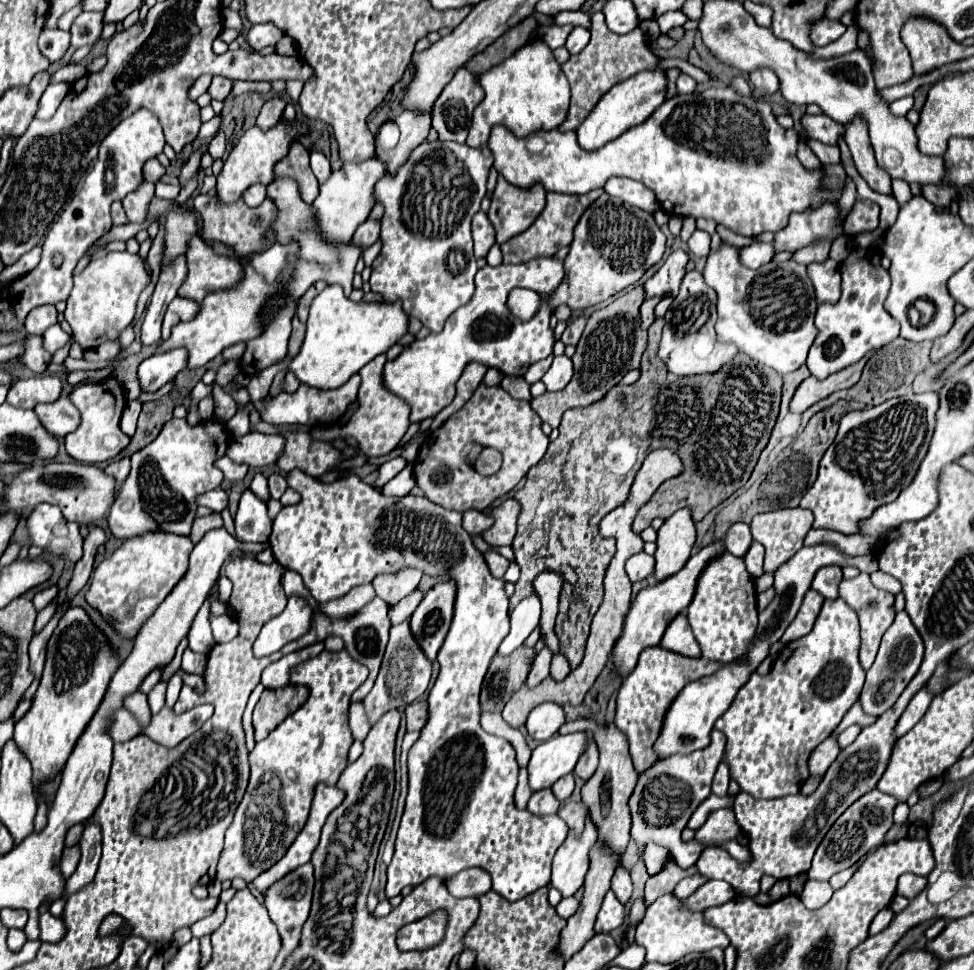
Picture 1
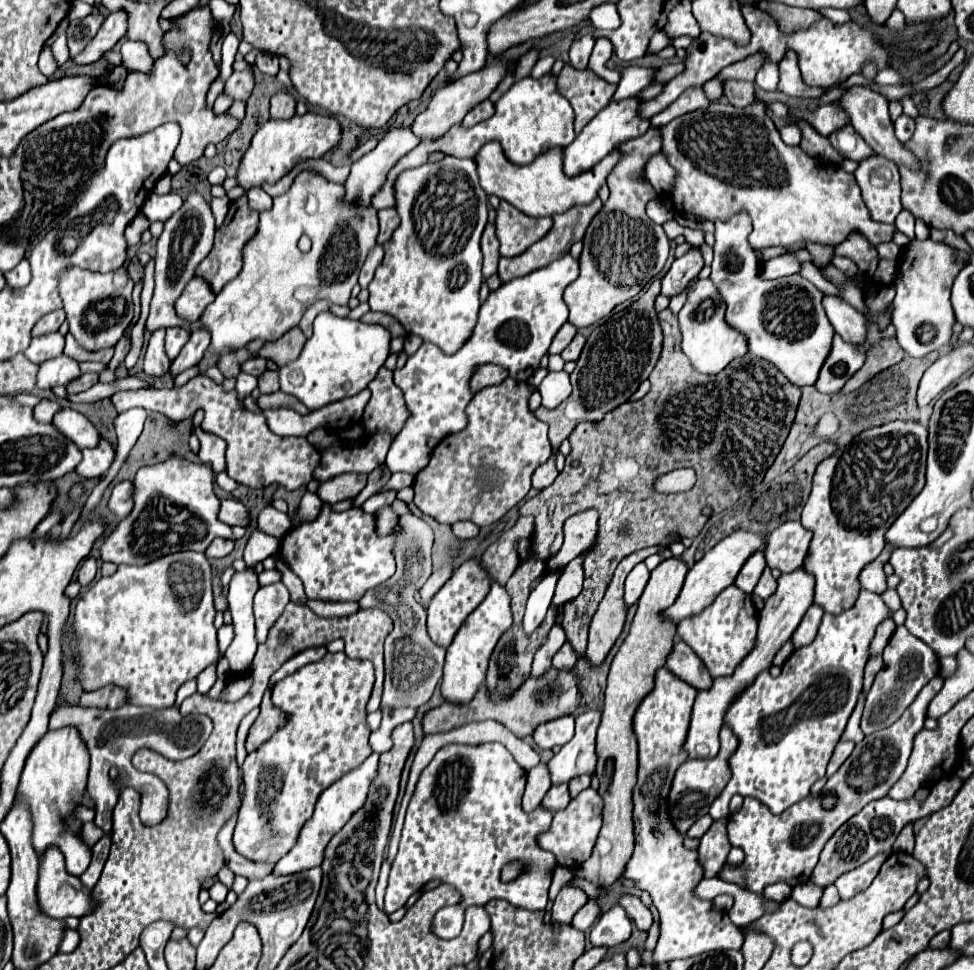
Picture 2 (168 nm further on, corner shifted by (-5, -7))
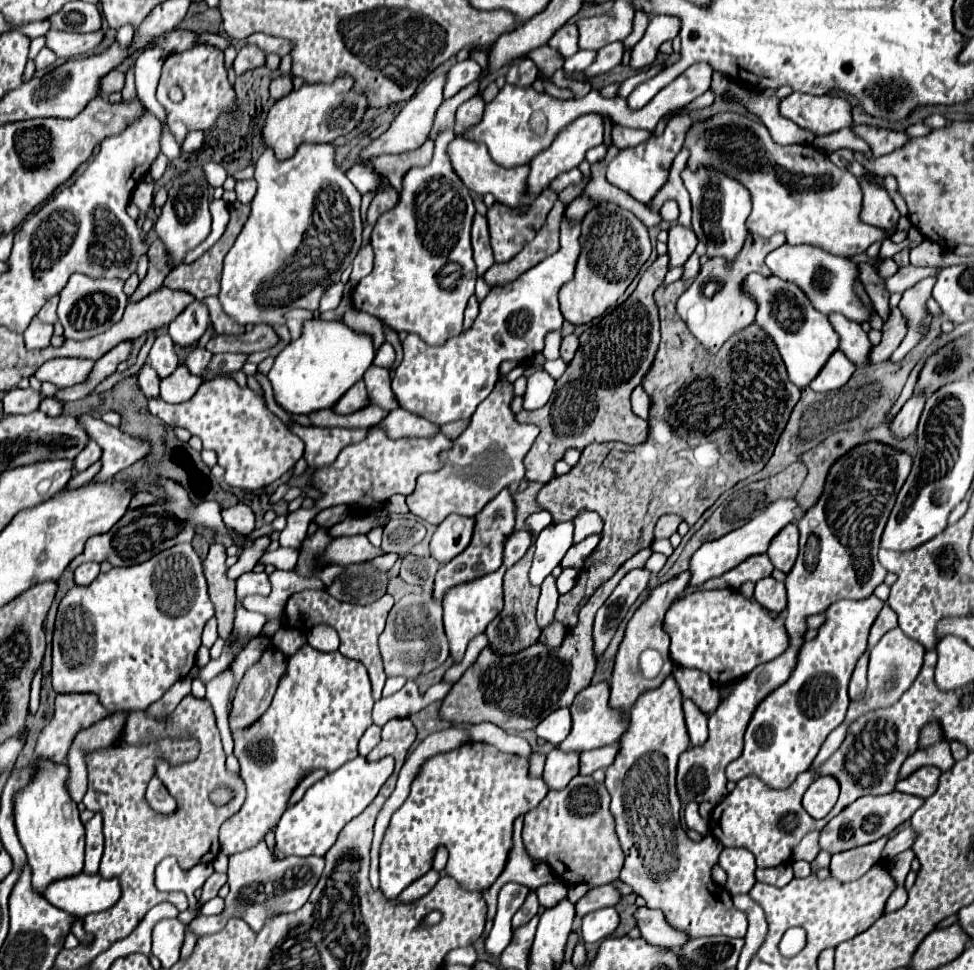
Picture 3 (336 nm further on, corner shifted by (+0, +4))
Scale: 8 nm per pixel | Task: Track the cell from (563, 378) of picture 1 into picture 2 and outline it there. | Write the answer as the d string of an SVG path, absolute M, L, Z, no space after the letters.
M566 371L548 373L548 375L544 377L544 381L540 383L542 407L546 407L546 409L554 409L554 407L558 407L564 399L568 399L570 393L572 393L572 387L570 387L570 375L568 375Z

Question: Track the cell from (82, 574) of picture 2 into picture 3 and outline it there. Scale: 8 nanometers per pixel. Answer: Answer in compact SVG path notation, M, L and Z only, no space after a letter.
M87 562L87 564L81 564L77 570L75 570L75 584L89 584L97 578L99 574L99 564L97 562Z

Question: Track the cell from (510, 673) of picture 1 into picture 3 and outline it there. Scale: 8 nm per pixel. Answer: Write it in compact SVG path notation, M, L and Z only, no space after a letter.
M533 546L527 550L527 554L513 564L507 572L505 572L505 582L503 582L503 594L505 594L505 608L501 610L501 614L487 626L485 634L489 640L489 648L493 648L495 654L515 654L521 652L529 646L533 646L539 640L541 630L537 628L535 622L535 608L537 608L537 600L539 600L539 588L533 588L529 584L527 572L531 568L531 554L533 554Z

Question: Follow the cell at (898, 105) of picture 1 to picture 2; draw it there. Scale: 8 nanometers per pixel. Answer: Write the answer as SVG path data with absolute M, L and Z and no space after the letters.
M900 115L898 119L896 119L896 123L894 123L894 133L898 135L898 139L902 141L902 143L906 143L906 141L910 141L910 137L912 137L912 133L914 133L914 119L910 119L908 115Z

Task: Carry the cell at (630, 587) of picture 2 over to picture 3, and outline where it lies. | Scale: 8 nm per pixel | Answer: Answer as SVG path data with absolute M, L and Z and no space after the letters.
M635 568L623 576L613 594L605 600L603 608L597 610L593 624L593 640L597 648L597 658L609 646L619 622L625 618L629 606L639 598L639 594L647 588L651 572L647 568Z

